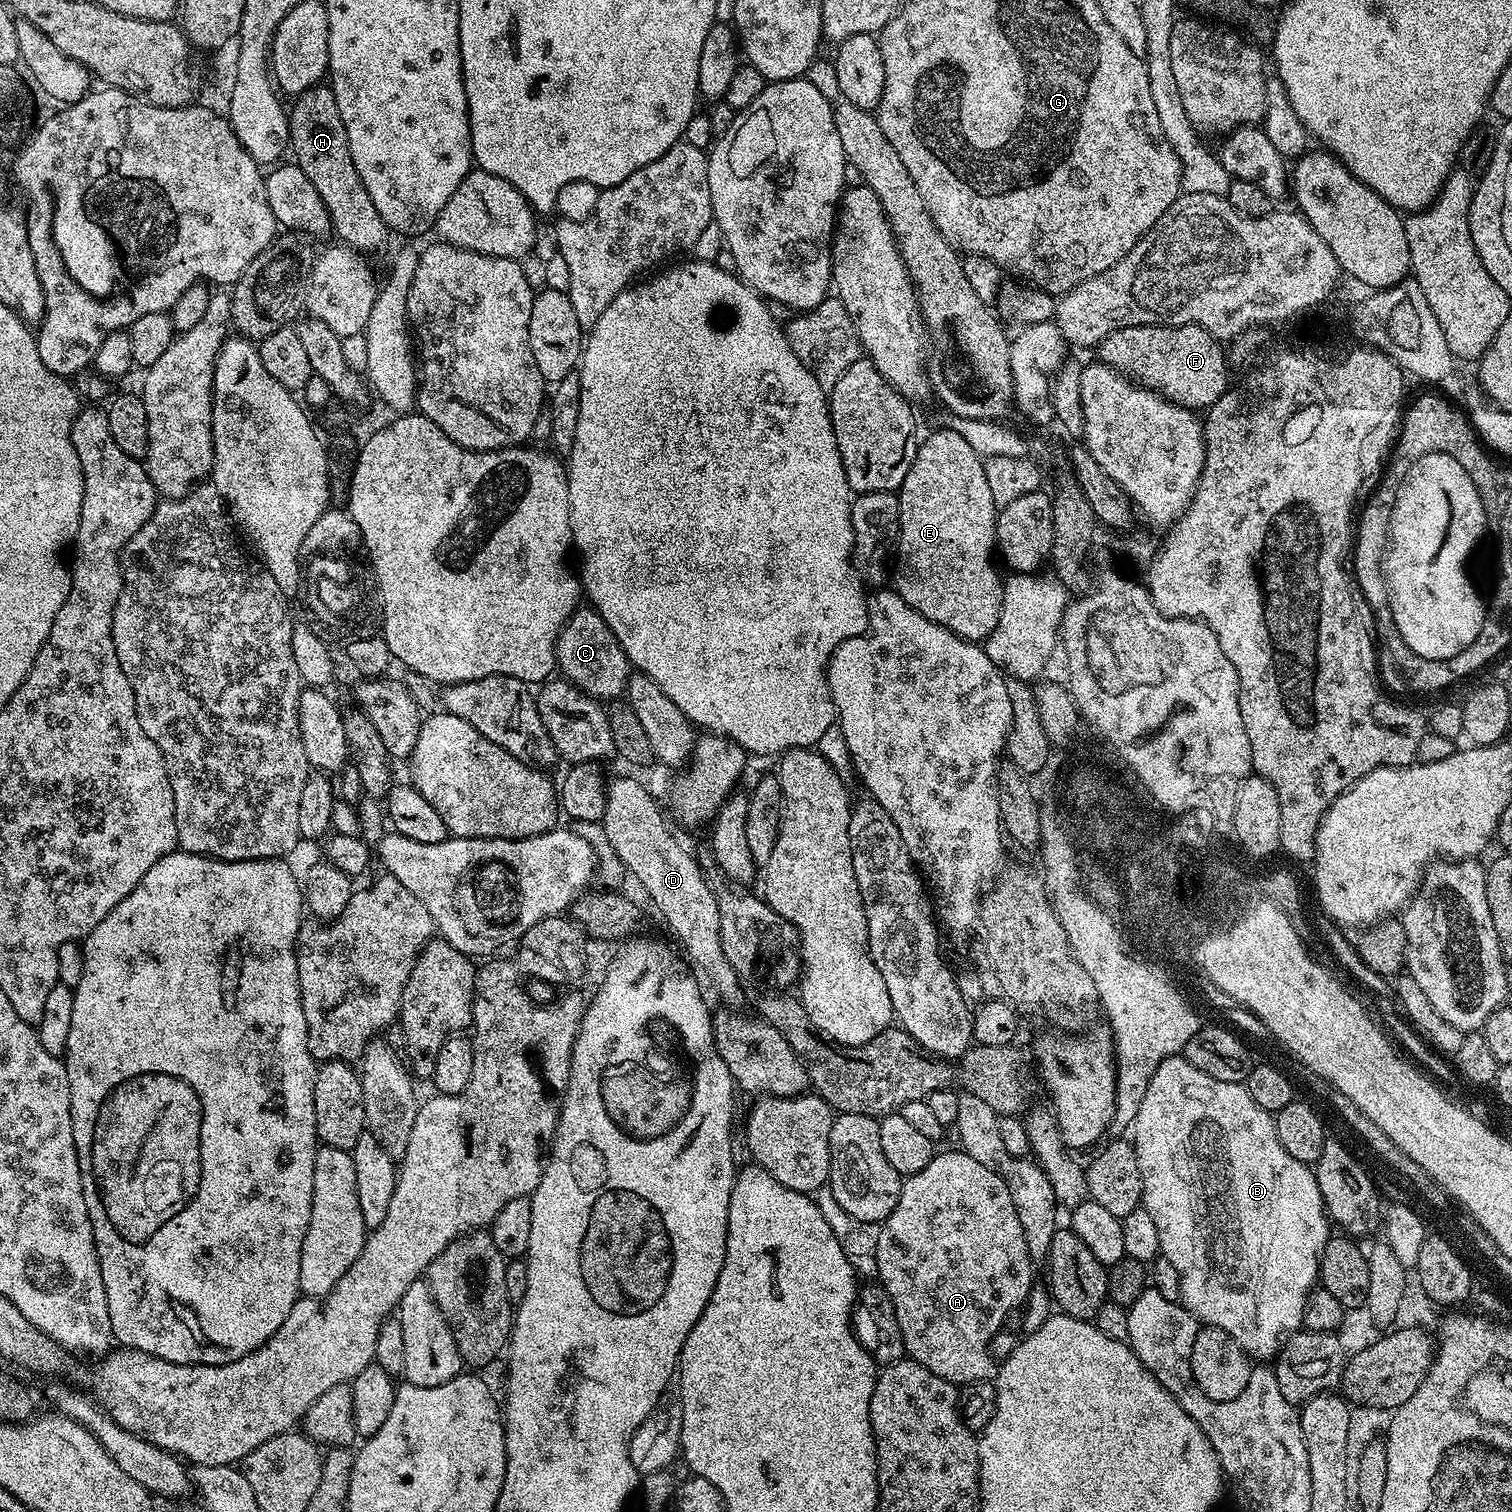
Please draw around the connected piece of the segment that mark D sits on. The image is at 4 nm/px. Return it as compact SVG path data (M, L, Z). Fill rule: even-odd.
M616 776L607 781L607 786L606 814L602 823L606 838L610 838L610 846L614 846L618 858L622 858L631 879L633 876L644 887L645 894L652 899L653 906L660 911L669 930L676 935L675 943L682 952L684 947L683 955L704 971L703 979L712 983L713 990L728 1003L725 1005L729 1009L739 1009L744 1000L744 988L740 985L743 984L742 978L734 966L726 962L726 954L722 954L722 934L714 888L704 881L703 870L672 833L668 825L669 817L660 813L646 785L639 784L632 776Z

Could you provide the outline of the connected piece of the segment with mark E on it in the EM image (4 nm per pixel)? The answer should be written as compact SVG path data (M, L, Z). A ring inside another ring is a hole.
M937 427L934 432L930 433L928 437L921 439L916 446L916 453L914 454L914 462L910 462L910 470L906 470L906 478L902 482L902 486L898 490L900 497L900 519L898 521L898 533L900 532L900 541L896 544L896 584L894 583L894 590L899 594L904 601L910 605L914 610L918 610L918 614L922 614L926 618L930 618L930 622L938 622L938 626L942 626L946 630L950 630L955 636L960 636L964 640L971 640L973 642L984 642L989 634L994 630L999 622L999 614L1003 606L1003 590L1002 576L996 573L996 568L992 565L992 556L994 560L994 553L996 552L996 513L998 511L994 502L994 497L990 494L989 483L986 482L986 473L983 470L984 461L978 453L971 449L971 444L966 442L966 438L955 433L954 430Z

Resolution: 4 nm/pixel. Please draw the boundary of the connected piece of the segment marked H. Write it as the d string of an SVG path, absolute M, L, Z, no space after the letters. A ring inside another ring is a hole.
M331 87L308 88L291 103L288 112L290 152L296 155L294 162L302 174L314 182L314 190L318 190L332 219L332 232L340 235L347 247L361 254L378 251L390 237L390 230L382 222L378 210L374 210L374 202L370 202L370 194L366 194L366 186L362 186L362 178L358 178L358 170L354 170L346 126L342 114L338 114L338 102Z

